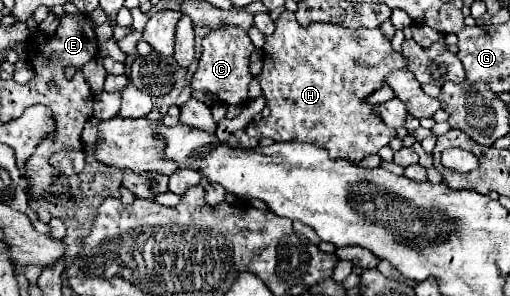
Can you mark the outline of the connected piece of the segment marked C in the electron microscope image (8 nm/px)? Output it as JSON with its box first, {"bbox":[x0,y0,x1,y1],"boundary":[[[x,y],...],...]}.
{"bbox":[191,26,253,106],"boundary":[[[225,26],[217,32],[211,32],[203,38],[203,54],[199,60],[199,68],[191,80],[193,90],[203,90],[215,94],[225,104],[243,106],[247,102],[247,86],[251,82],[251,74],[247,70],[249,66],[249,54],[253,52],[253,44],[245,30],[235,26]]]}

